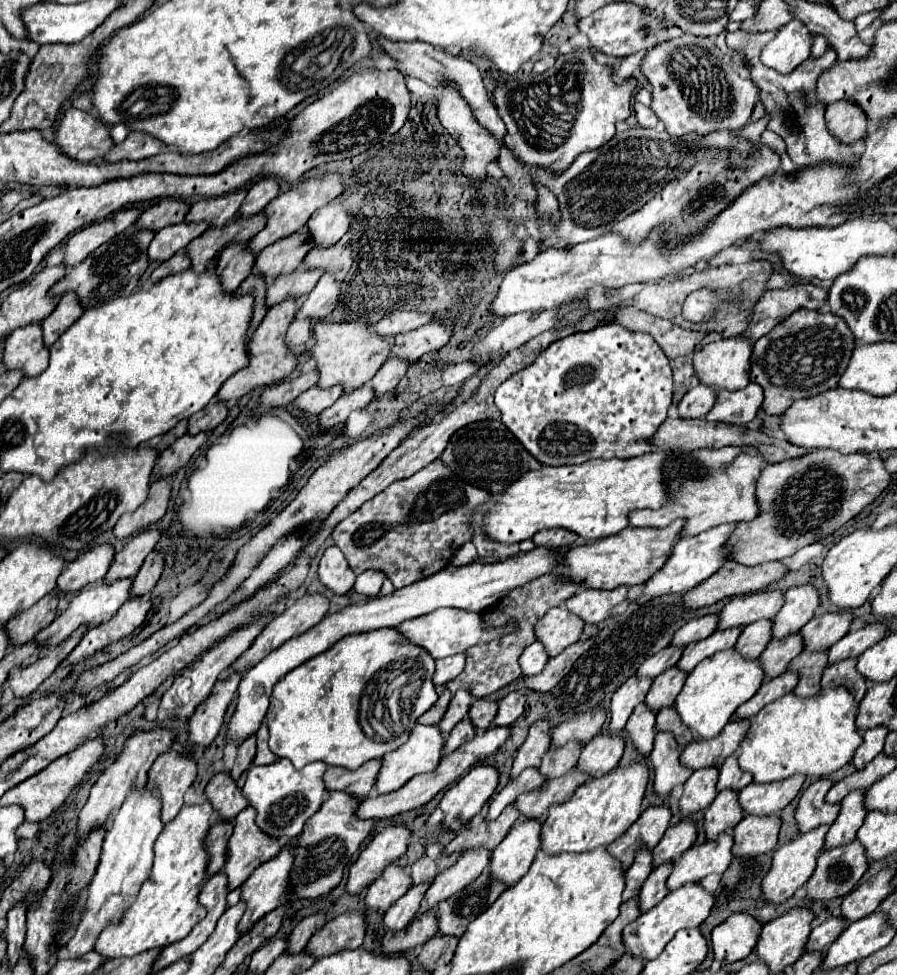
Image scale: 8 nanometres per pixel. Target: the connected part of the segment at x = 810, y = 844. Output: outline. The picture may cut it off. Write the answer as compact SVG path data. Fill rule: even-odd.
M819 826L807 834L801 834L799 838L787 842L785 846L777 848L773 852L773 864L769 868L769 874L763 876L763 882L761 882L761 890L763 890L763 898L767 902L773 902L773 904L783 904L787 898L791 898L797 888L801 888L809 876L813 874L815 870L815 860L819 856L819 852L823 850L823 842L825 842L825 834L827 834L829 826Z

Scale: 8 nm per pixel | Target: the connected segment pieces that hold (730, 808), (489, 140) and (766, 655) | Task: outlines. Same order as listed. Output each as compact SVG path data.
M723 790L717 794L713 804L705 810L705 838L715 840L721 832L735 828L743 818L743 810L737 802L735 790Z
M445 88L437 100L437 116L441 120L441 124L447 128L449 134L453 134L459 144L463 146L465 150L465 164L463 164L463 174L471 176L471 178L485 178L487 174L491 174L489 164L497 158L499 154L499 140L495 140L487 130L483 130L473 114L471 114L471 108L467 106L467 102L459 96L457 90L451 90L451 88Z
M791 634L785 640L771 640L763 654L759 656L759 664L763 666L765 678L777 678L787 670L787 664L803 650L799 634Z

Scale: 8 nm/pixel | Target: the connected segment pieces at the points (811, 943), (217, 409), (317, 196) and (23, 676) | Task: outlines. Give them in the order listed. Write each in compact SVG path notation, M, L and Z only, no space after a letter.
M829 918L821 926L813 928L805 944L805 952L825 952L845 930L845 924L847 922L843 918Z
M211 400L201 412L197 412L189 418L187 434L195 436L199 432L209 432L209 430L217 428L225 418L227 418L227 406L217 400Z
M329 174L325 178L309 178L309 180L303 180L299 184L295 184L293 188L289 188L287 192L279 194L275 200L271 200L267 204L267 208L263 210L267 214L267 226L247 242L247 250L251 250L251 254L259 254L263 248L287 238L289 234L295 234L299 232L307 220L311 218L311 214L323 206L327 206L331 200L335 200L343 190L343 184L341 184L341 176L339 174Z
M81 626L75 634L71 634L71 638L67 638L67 642L61 642L57 648L53 648L47 656L39 658L37 662L33 662L27 668L15 668L11 670L9 678L7 678L7 688L13 690L15 698L27 698L31 692L35 692L41 682L65 660L65 656L79 644L79 638L87 632L85 626Z

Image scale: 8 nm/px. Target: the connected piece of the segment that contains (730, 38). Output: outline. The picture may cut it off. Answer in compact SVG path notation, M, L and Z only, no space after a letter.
M741 30L727 34L727 46L739 54L743 54L745 62L747 62L747 70L751 74L751 80L755 82L755 86L761 92L761 102L765 106L765 112L769 116L769 124L767 128L777 132L785 144L787 144L787 152L791 156L791 160L795 162L795 166L811 166L823 160L831 160L831 162L855 162L857 160L857 152L863 150L861 142L855 144L843 144L839 142L831 132L827 132L827 122L825 122L825 104L819 100L807 100L807 94L815 90L817 86L817 78L831 68L831 64L835 62L835 50L827 48L827 52L821 58L807 58L805 62L801 62L791 74L777 74L777 70L771 70L769 66L763 66L763 62L759 62L761 50L767 46L767 42L771 42L775 38L775 32L763 32L763 34L743 34Z

